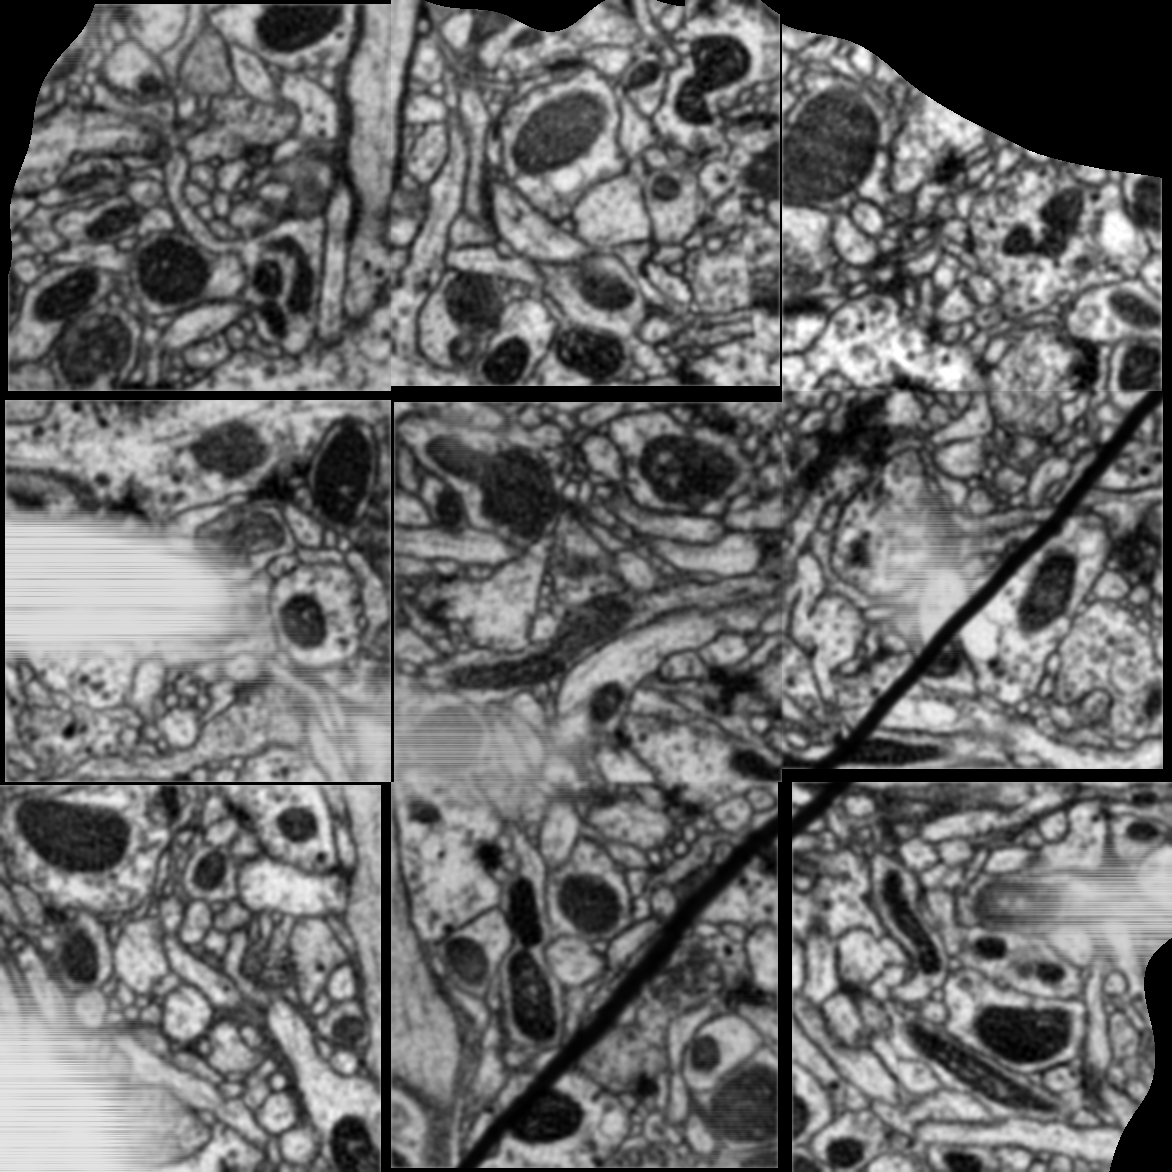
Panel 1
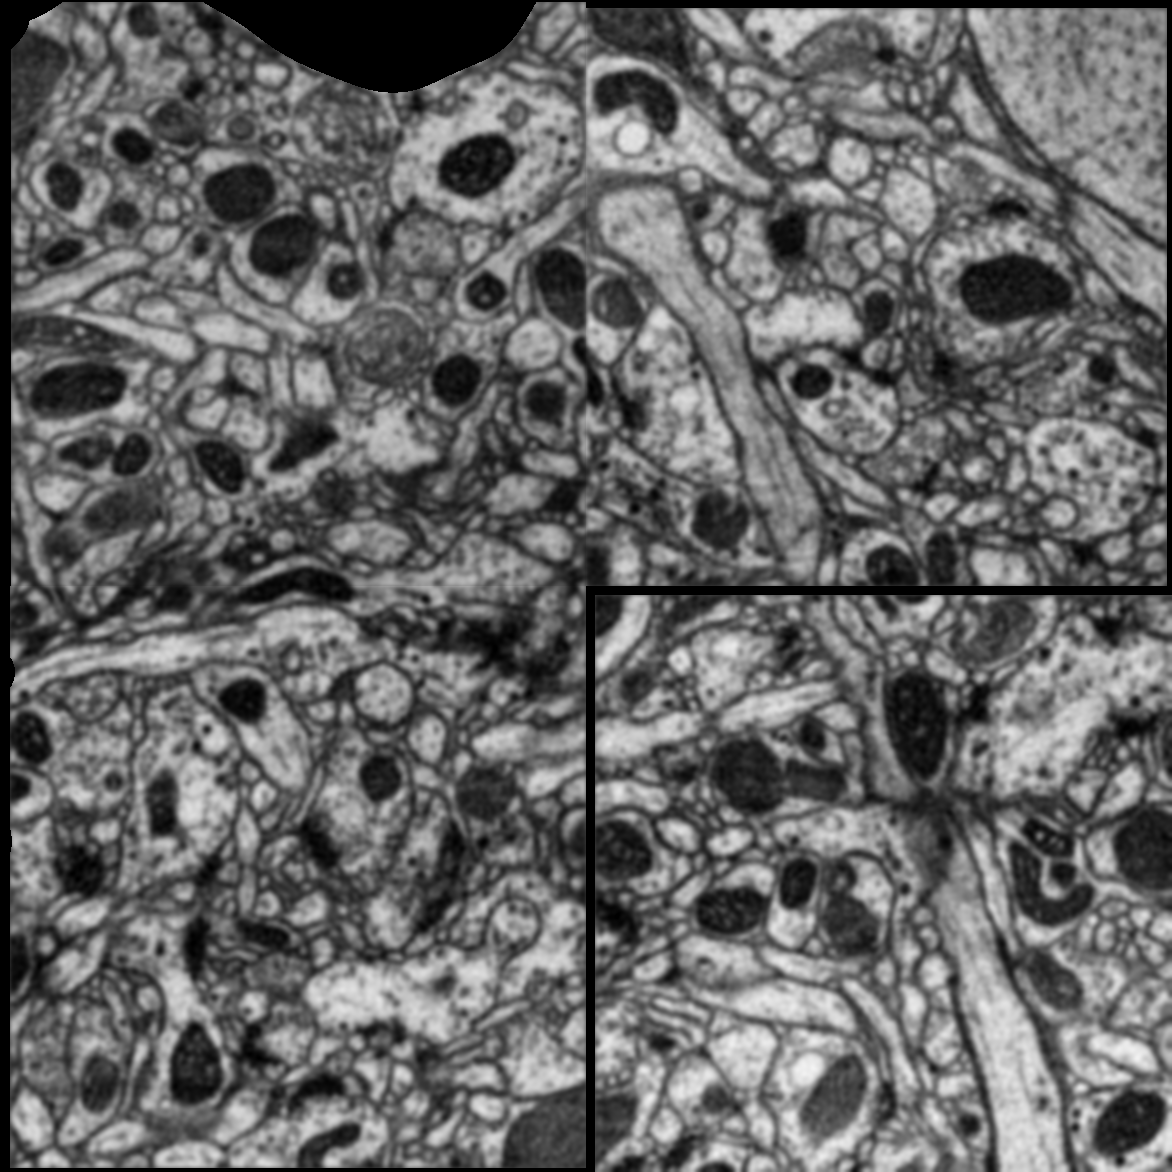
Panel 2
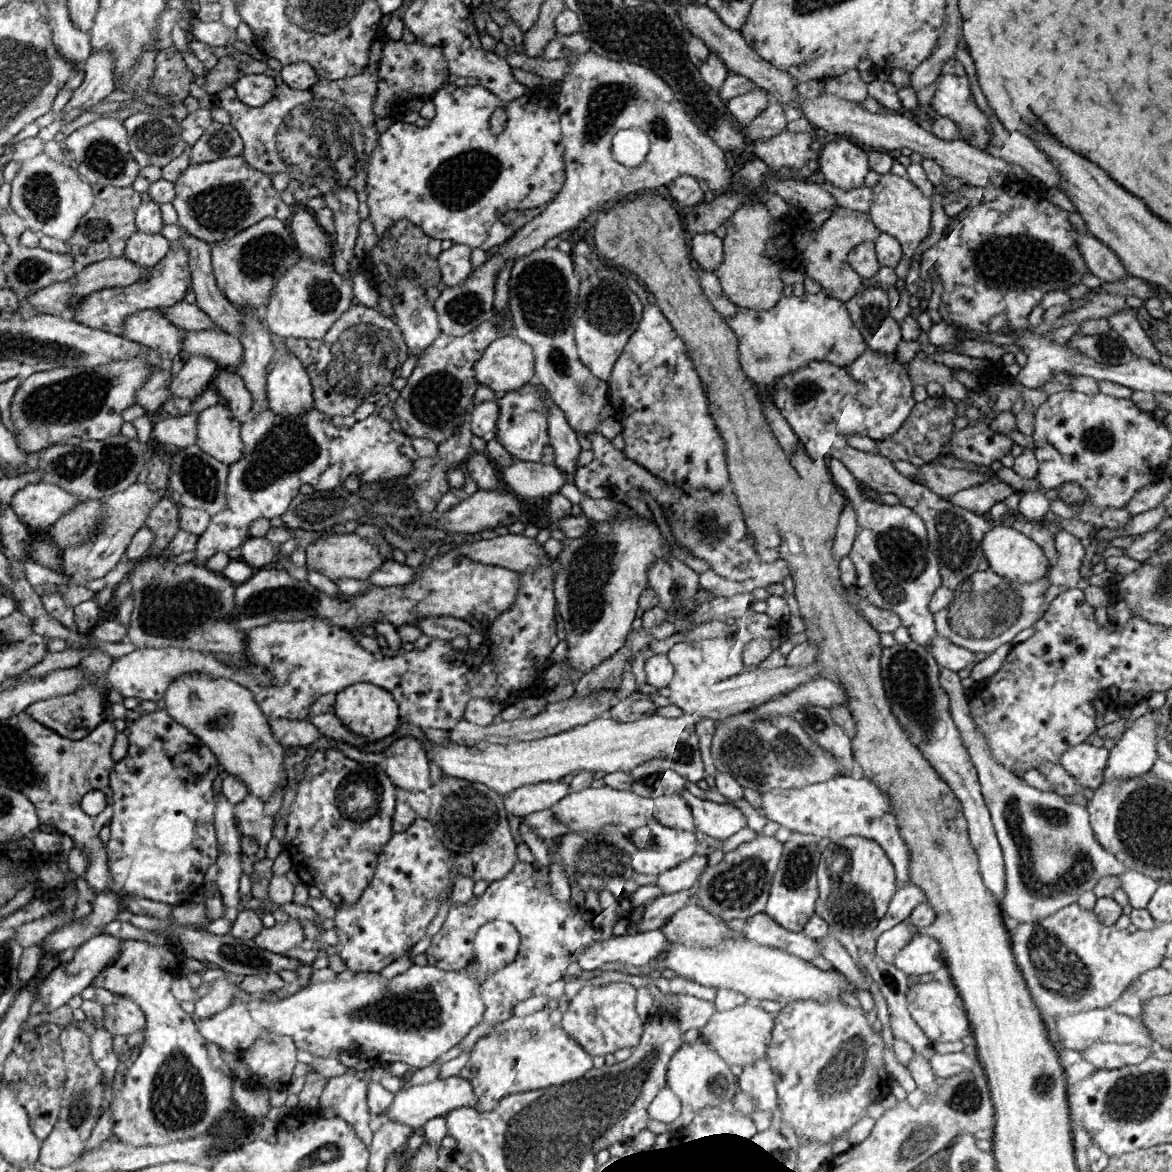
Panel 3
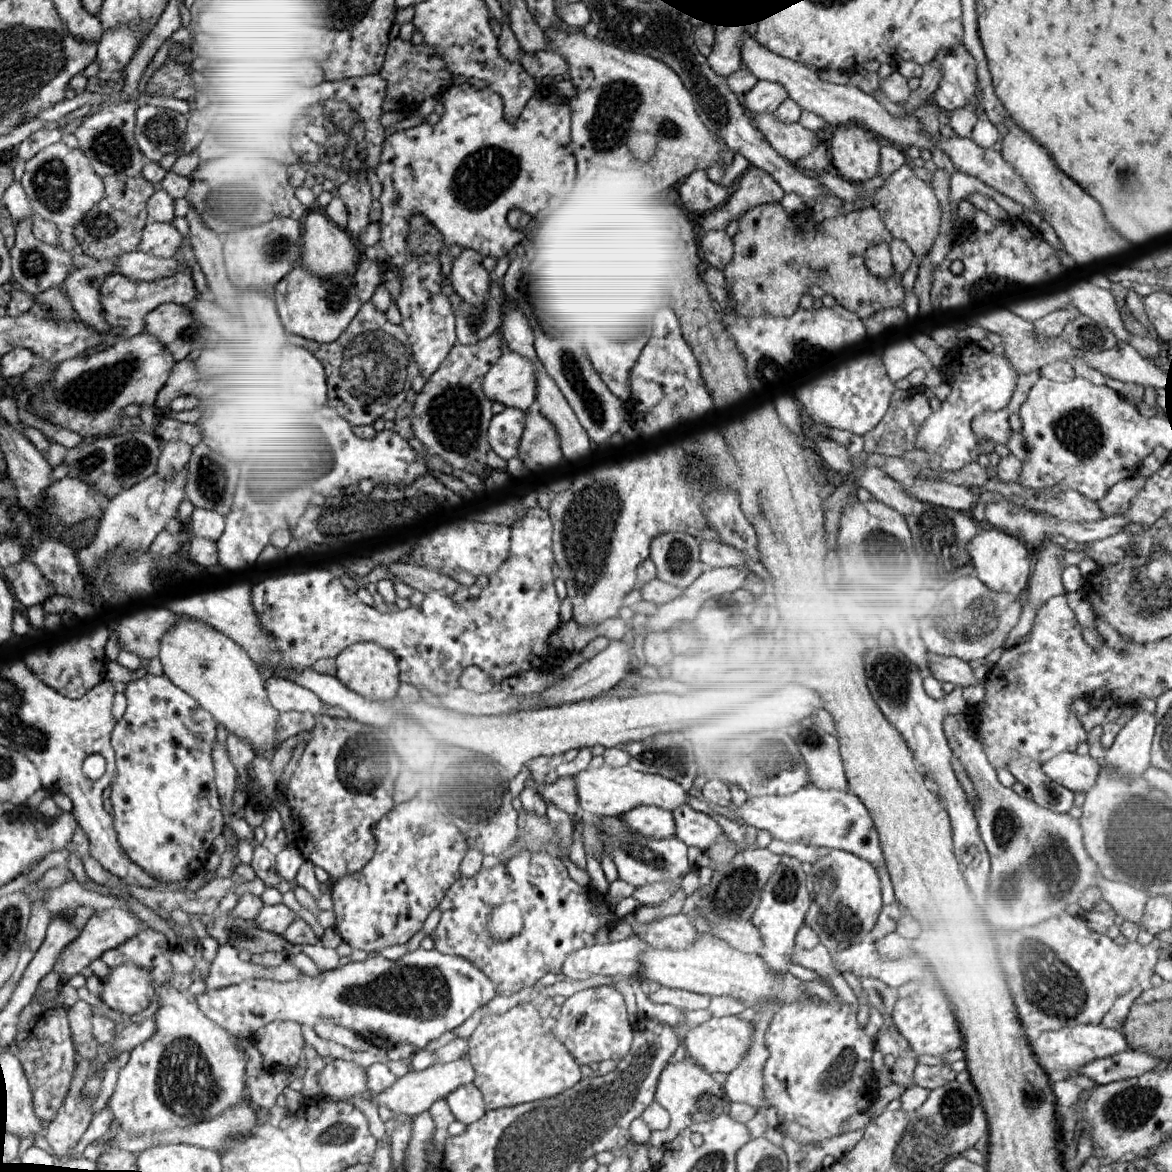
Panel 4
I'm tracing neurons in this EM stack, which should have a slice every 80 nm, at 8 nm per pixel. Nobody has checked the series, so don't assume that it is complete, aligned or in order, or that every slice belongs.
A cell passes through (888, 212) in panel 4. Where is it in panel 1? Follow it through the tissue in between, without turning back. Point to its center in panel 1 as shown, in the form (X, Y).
(138, 961)

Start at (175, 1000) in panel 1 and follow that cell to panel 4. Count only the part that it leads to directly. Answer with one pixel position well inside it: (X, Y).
(856, 152)

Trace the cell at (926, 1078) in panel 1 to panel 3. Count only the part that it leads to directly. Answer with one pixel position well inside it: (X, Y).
(151, 328)

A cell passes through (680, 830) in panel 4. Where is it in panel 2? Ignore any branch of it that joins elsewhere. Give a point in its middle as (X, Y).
(734, 840)

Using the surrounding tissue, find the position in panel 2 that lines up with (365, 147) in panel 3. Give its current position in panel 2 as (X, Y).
(383, 133)

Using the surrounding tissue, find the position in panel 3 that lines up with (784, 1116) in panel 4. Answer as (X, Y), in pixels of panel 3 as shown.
(794, 1106)

